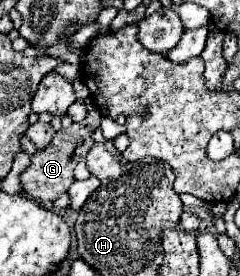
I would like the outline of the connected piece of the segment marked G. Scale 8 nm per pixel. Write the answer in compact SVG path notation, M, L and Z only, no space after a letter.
M90 97L85 101L88 109L88 115L84 121L80 123L72 123L70 127L62 127L60 131L54 133L50 145L46 149L36 149L36 153L30 157L30 165L18 175L20 177L20 185L22 185L22 193L28 195L28 199L34 199L38 203L46 203L46 201L54 201L58 199L62 193L68 191L68 187L74 181L74 167L78 163L80 157L84 157L90 149L90 145L94 143L92 139L92 131L100 125L102 115L96 109Z

